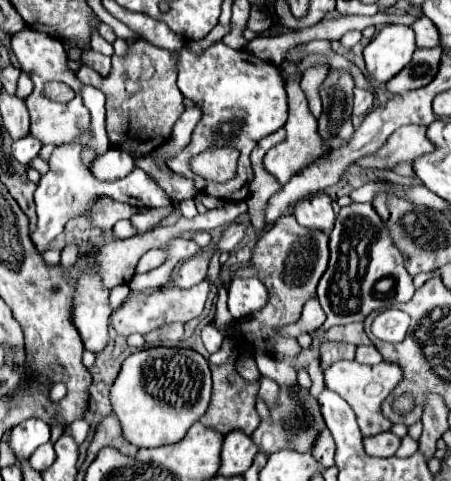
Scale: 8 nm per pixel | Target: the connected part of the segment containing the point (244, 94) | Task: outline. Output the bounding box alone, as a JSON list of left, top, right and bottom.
[167,43,287,201]

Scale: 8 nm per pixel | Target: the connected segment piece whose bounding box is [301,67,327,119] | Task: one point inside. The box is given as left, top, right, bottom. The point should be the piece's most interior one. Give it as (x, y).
(312, 78)

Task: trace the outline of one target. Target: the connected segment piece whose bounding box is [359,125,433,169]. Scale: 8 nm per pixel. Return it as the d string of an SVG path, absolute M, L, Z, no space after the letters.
M405 125L399 127L387 143L373 155L367 155L359 161L361 167L373 167L373 169L393 169L401 161L413 161L419 155L425 155L433 151L433 145L429 143L425 135L425 125Z

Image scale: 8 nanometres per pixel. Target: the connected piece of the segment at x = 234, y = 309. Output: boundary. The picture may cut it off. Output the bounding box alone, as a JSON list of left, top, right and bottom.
[227,279,267,319]

